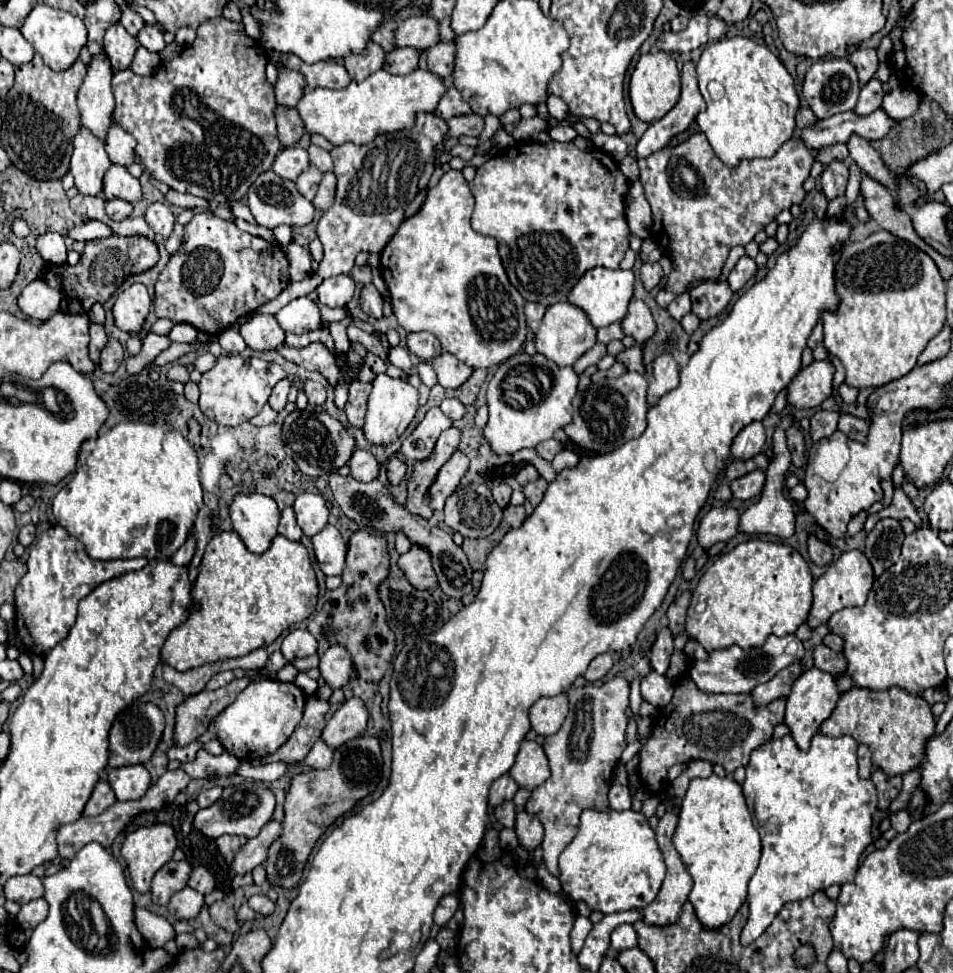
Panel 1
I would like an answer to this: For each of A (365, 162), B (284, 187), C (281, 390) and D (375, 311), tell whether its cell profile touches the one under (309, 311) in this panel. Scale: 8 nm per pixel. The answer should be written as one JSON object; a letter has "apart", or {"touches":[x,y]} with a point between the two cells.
{"A":{"touches":[289,302]},"B":"apart","C":"apart","D":"apart"}

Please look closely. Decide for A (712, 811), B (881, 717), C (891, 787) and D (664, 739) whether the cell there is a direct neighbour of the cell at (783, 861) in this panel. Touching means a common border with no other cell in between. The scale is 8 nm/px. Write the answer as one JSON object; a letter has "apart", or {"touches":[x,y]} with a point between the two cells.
{"A":{"touches":[760,840]},"B":{"touches":[839,736]},"C":{"touches":[875,790]},"D":{"touches":[755,749]}}

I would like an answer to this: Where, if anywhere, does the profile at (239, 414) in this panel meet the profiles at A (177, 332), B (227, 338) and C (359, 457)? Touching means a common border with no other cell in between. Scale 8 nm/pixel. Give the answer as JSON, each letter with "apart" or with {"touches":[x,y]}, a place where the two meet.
{"A":"apart","B":{"touches":[235,353]},"C":"apart"}

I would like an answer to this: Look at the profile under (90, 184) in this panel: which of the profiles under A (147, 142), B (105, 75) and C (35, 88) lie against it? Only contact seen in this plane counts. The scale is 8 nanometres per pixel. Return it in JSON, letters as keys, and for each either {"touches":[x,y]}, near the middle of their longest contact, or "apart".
{"A":"apart","B":{"touches":[93,133]},"C":{"touches":[73,148]}}

